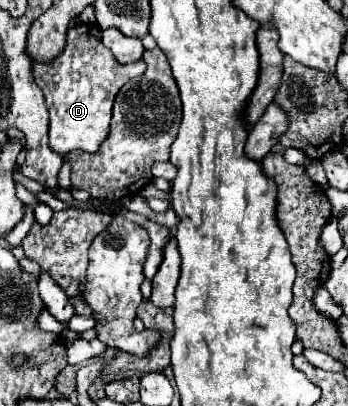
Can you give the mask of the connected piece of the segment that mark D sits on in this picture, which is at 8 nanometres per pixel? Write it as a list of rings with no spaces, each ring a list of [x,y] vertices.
[[[78,24],[68,28],[64,52],[52,64],[34,64],[34,80],[44,92],[50,114],[50,148],[62,156],[78,148],[96,152],[108,136],[112,104],[118,90],[144,70],[144,60],[118,64],[114,54],[100,42],[100,28],[96,24]]]

